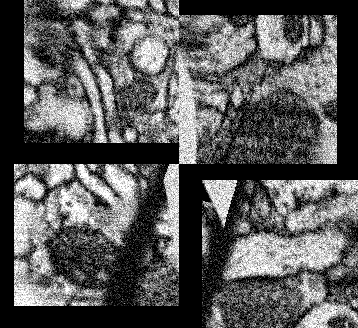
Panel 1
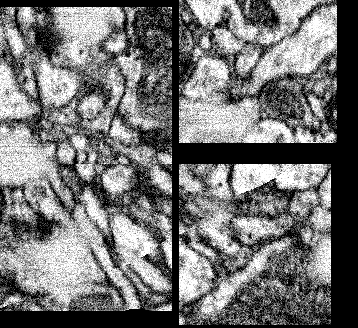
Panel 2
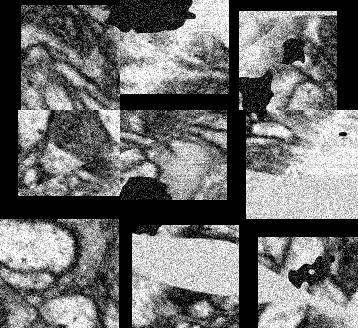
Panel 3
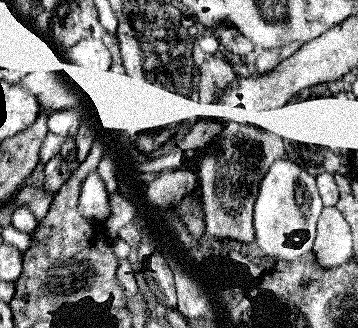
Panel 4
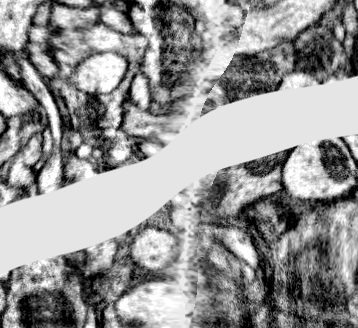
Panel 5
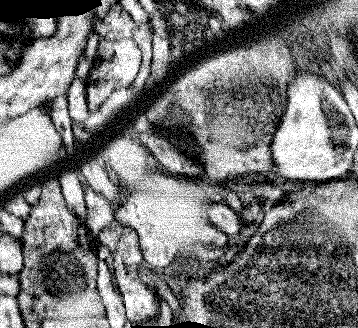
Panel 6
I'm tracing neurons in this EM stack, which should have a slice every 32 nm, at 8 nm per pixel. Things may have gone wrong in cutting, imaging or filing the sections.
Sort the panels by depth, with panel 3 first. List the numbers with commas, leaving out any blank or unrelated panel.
3, 1, 5, 6, 4, 2

